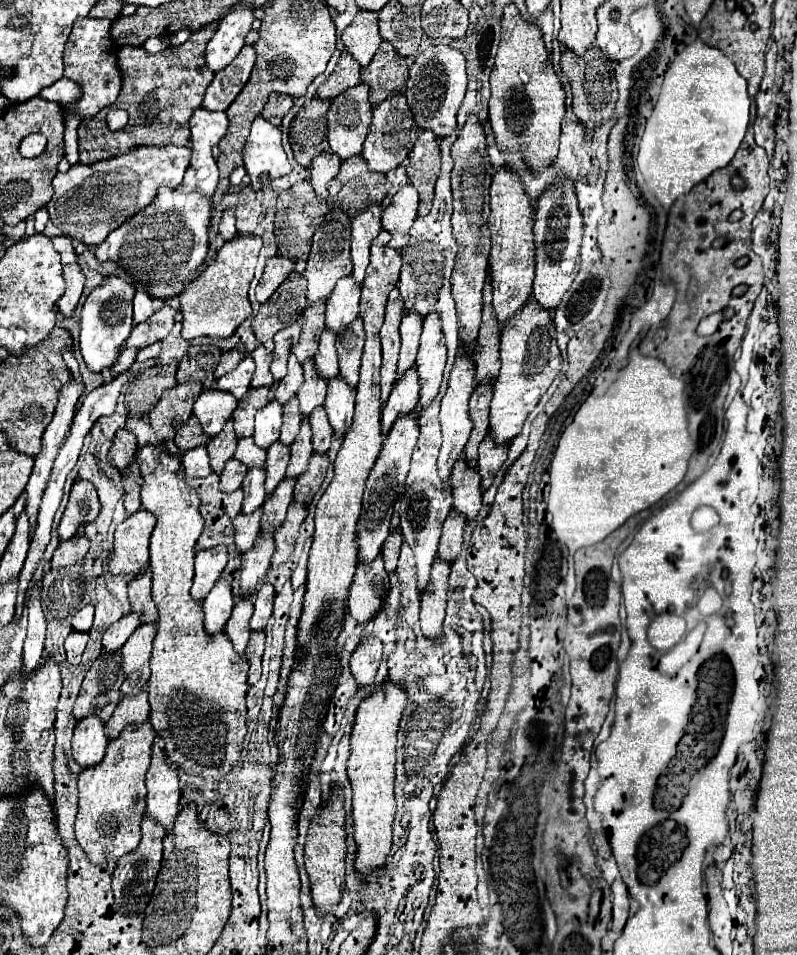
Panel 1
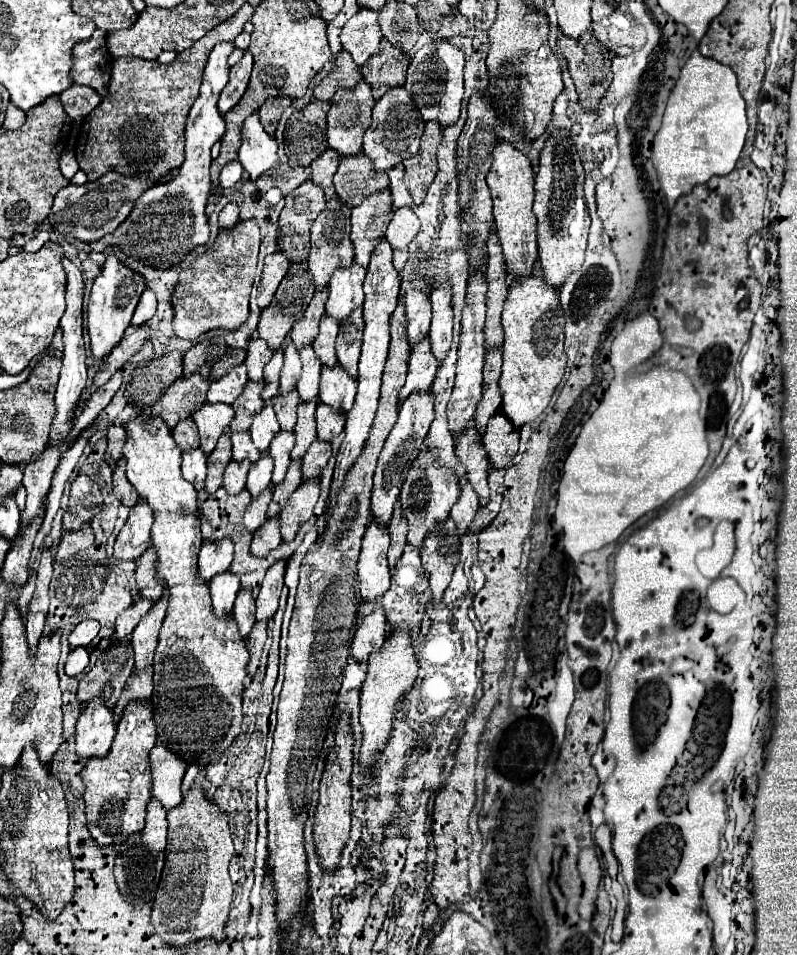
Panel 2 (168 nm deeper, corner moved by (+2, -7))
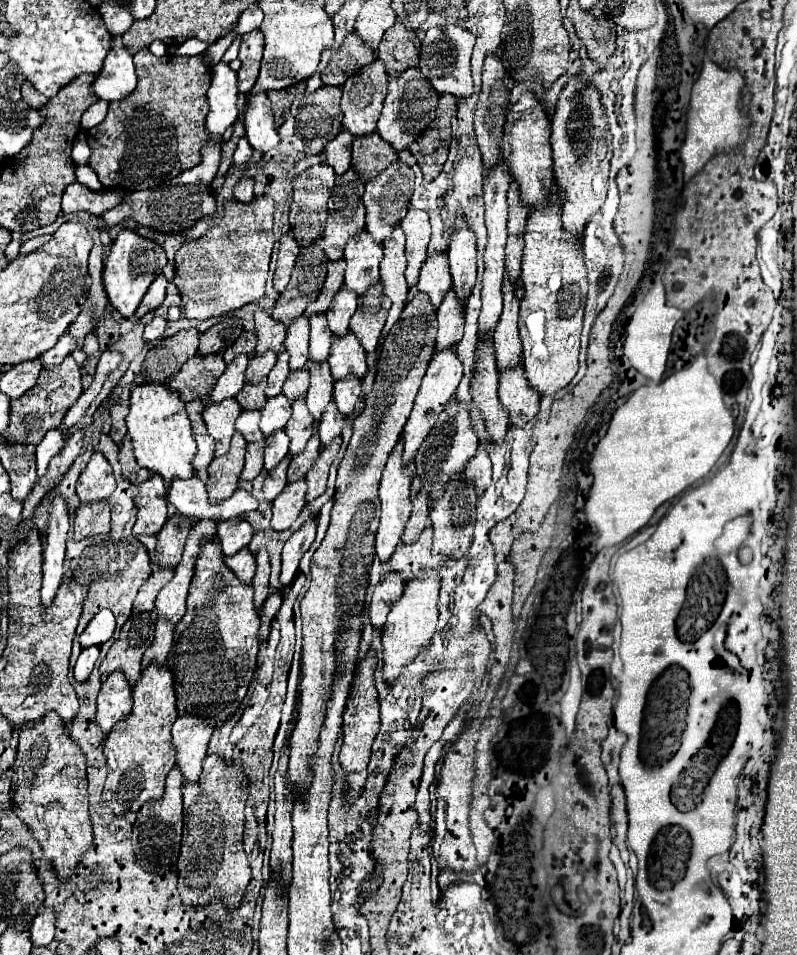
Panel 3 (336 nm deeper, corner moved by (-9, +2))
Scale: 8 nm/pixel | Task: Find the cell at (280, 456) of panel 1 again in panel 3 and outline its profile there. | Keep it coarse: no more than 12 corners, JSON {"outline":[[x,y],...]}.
{"outline":[[306,398],[292,402],[286,434],[292,438],[290,456],[304,450],[314,418]]}

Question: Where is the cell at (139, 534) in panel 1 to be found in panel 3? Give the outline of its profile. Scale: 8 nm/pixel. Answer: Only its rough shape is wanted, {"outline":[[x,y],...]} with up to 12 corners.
{"outline":[[160,474],[140,484],[132,534],[158,534],[168,518]]}

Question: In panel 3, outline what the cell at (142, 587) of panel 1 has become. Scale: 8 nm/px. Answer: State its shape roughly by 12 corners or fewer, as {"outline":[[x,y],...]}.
{"outline":[[172,512],[158,532],[160,566],[180,562],[190,518]]}

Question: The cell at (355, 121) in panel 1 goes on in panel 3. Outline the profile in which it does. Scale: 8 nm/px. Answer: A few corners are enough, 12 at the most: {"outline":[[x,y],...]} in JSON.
{"outline":[[380,58],[342,86],[342,126],[376,132],[388,74]]}

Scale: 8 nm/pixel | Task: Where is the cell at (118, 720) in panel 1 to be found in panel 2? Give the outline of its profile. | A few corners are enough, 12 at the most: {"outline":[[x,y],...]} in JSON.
{"outline":[[153,669],[133,673],[117,707],[115,723],[123,709],[135,701],[149,701],[153,693]]}

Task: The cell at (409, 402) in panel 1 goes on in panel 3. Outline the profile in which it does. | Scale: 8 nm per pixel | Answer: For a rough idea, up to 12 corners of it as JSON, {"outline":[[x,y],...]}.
{"outline":[[454,288],[438,308],[436,350],[456,346],[464,332],[464,302]]}

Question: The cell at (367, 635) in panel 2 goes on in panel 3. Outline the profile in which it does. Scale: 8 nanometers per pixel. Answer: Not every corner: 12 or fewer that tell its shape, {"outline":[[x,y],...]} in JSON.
{"outline":[[388,572],[376,584],[370,600],[374,628],[382,630],[392,602],[400,598],[404,580]]}

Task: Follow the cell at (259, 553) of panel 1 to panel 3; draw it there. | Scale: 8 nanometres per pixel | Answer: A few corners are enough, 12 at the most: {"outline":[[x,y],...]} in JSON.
{"outline":[[306,480],[290,482],[274,500],[272,528],[282,532],[306,506]]}

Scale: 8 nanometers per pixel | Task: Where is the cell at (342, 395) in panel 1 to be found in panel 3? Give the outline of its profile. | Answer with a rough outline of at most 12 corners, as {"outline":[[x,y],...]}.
{"outline":[[356,334],[334,336],[328,364],[334,380],[366,374]]}

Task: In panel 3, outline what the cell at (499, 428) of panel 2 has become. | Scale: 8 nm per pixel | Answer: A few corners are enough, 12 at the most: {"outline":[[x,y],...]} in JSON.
{"outline":[[522,362],[500,374],[500,402],[510,424],[534,422],[540,394]]}

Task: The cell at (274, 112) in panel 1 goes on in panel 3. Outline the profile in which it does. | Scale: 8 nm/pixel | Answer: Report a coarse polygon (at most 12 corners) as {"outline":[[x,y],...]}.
{"outline":[[306,82],[268,92],[276,128],[290,114],[292,100],[302,94]]}

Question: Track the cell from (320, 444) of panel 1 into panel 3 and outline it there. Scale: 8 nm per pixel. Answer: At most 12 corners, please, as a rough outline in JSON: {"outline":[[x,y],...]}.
{"outline":[[354,374],[334,382],[334,402],[354,412],[362,380]]}

